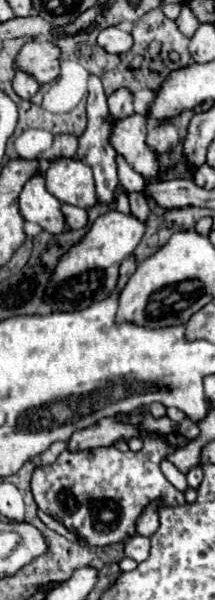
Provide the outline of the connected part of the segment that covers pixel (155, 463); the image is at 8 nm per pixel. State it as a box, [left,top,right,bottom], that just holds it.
[32,437,184,547]

